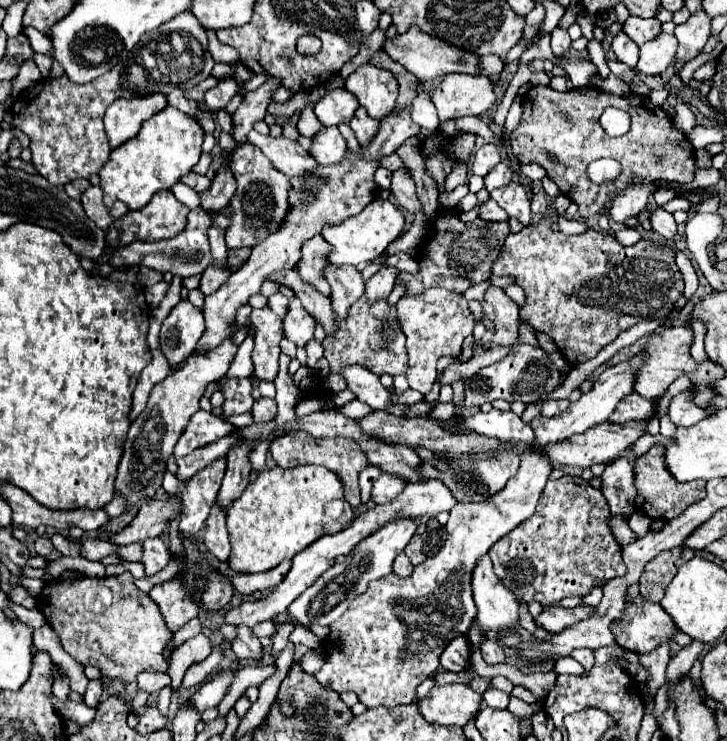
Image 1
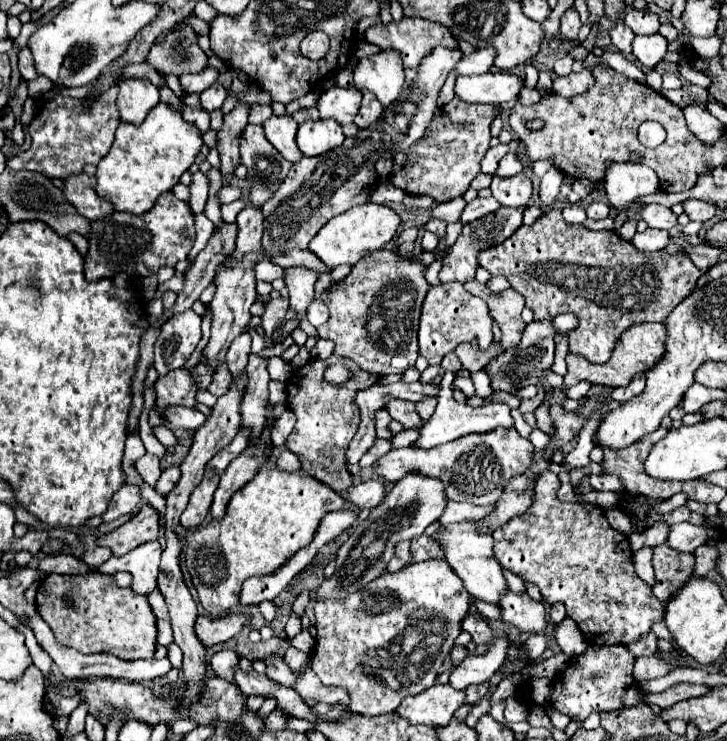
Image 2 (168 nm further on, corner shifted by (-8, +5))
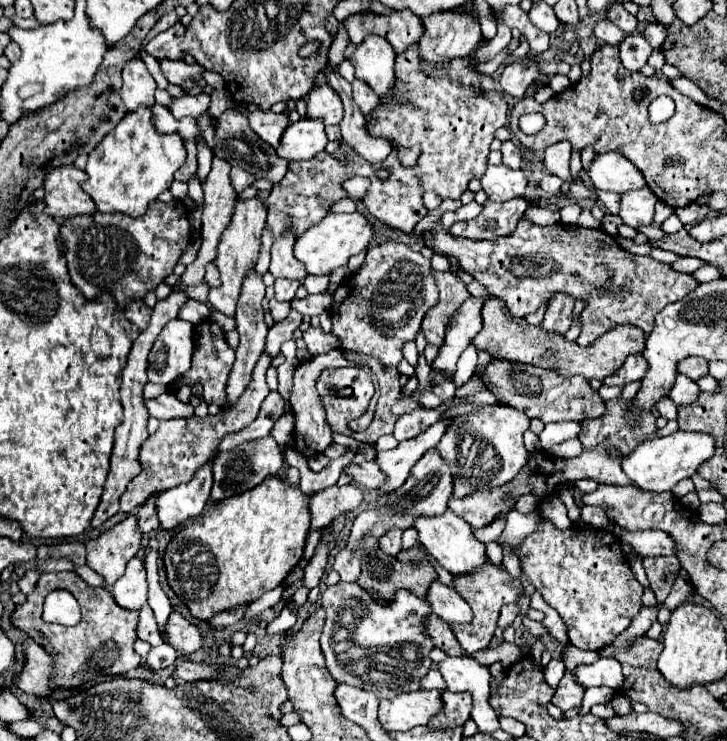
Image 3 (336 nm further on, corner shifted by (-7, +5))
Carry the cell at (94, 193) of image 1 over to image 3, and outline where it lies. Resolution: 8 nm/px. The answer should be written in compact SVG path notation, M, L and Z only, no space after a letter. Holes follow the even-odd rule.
M64 165L54 169L44 183L46 195L46 213L56 217L78 217L86 213L96 213L96 203L82 191L82 183L86 181L86 173L76 169L74 165Z

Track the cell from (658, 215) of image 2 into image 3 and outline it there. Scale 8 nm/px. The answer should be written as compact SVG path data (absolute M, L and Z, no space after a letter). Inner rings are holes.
M648 189L628 191L622 195L620 205L620 219L630 227L648 227L654 221L654 205L658 197Z

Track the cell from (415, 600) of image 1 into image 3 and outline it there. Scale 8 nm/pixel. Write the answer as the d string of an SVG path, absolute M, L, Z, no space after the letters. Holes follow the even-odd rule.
M340 581L338 585L326 587L320 599L322 609L326 611L326 625L320 637L320 645L326 657L326 669L330 671L336 683L346 683L360 687L364 691L374 691L378 699L394 699L400 693L420 689L420 679L428 673L432 665L430 651L434 649L434 643L430 643L430 637L426 635L426 619L432 615L430 601L426 597L418 599L418 595L406 589L398 589L392 601L376 601L372 595L368 595L368 591L362 591L358 583ZM340 643L350 643L350 647L346 651L340 651Z

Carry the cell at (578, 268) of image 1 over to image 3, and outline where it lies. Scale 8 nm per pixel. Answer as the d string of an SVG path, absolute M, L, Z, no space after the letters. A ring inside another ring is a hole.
M522 219L510 235L490 241L456 239L442 229L442 223L438 223L432 233L434 239L424 239L424 243L430 245L434 253L454 255L462 271L486 285L490 295L504 299L506 307L516 317L536 313L558 291L566 291L570 297L584 301L580 317L582 331L576 339L582 347L590 347L600 335L624 323L650 333L654 317L666 305L686 297L700 285L692 273L678 273L672 265L660 263L652 255L624 251L616 239L602 229L582 229L564 223L540 227Z

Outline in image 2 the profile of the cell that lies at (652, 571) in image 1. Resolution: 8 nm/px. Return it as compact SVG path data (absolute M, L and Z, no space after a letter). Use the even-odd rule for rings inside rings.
M657 545L653 549L653 569L657 579L653 593L661 603L667 603L671 593L687 581L693 571L693 563L693 555L679 555L679 551L671 551L667 545Z

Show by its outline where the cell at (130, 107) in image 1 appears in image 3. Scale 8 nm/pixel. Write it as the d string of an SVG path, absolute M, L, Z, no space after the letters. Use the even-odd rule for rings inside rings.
M136 57L130 63L126 63L126 67L122 71L122 79L124 79L124 85L122 85L120 97L128 111L136 111L142 105L152 107L156 103L154 101L156 81L148 73L142 59Z

